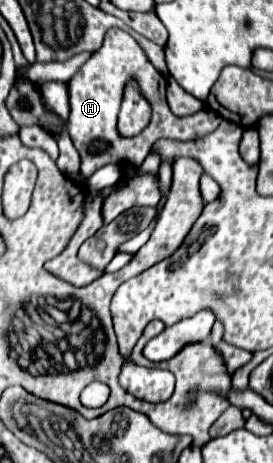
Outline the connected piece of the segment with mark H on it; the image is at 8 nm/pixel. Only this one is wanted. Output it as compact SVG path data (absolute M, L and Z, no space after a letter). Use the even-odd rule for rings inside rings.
M121 28L107 30L103 46L91 54L91 58L79 68L79 72L67 82L69 92L69 118L67 118L67 132L81 156L81 174L89 178L95 170L111 162L133 162L141 166L145 156L151 152L151 146L159 138L175 138L175 140L193 140L213 132L221 116L211 108L203 108L199 112L177 117L167 106L165 98L167 82L165 78L153 68L147 60L139 44ZM129 80L139 84L139 90L145 94L147 102L151 104L151 122L149 126L137 134L135 138L123 138L117 132L117 114L121 106L121 98Z

